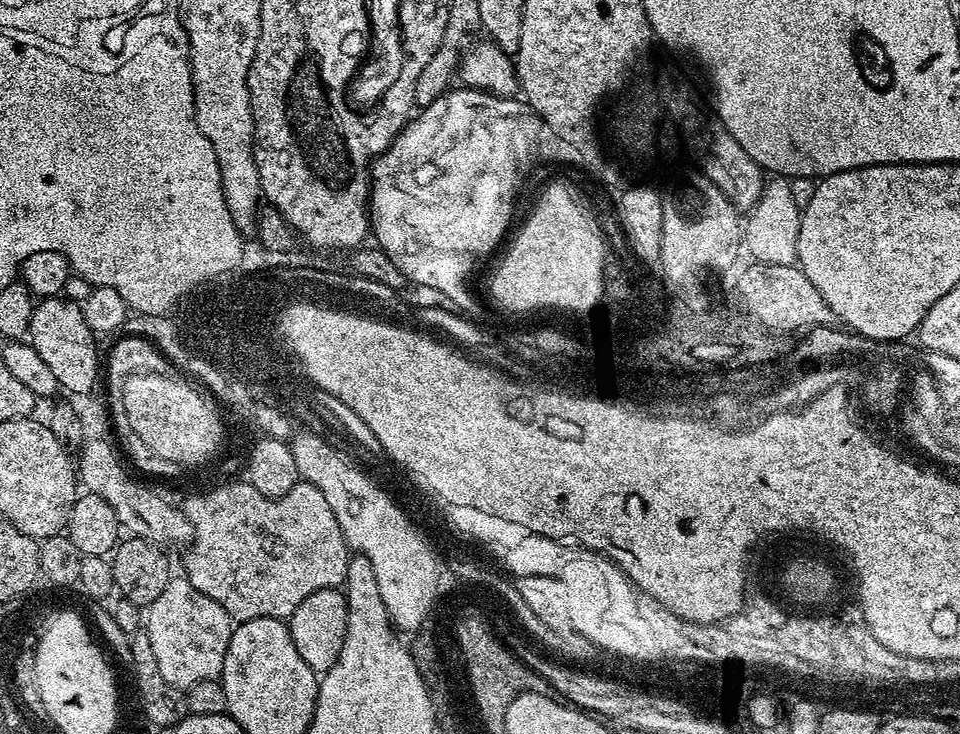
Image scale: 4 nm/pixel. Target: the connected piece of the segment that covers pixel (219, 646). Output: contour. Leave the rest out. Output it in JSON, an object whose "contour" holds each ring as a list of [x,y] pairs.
{"contour":[[[186,578],[169,580],[166,590],[146,608],[146,631],[158,670],[170,686],[181,690],[194,686],[194,682],[220,679],[233,627],[230,614],[214,598],[206,598],[206,594],[194,590]]]}

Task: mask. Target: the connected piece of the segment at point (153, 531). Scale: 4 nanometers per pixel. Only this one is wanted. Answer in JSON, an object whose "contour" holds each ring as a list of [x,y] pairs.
{"contour":[[[102,438],[85,439],[78,452],[80,458],[78,456],[76,460],[77,477],[83,489],[105,498],[106,502],[109,502],[110,506],[113,507],[121,527],[129,535],[154,541],[155,544],[161,546],[169,546],[168,544],[187,545],[191,541],[193,528],[190,526],[183,509],[177,505],[176,507],[172,506],[156,491],[146,486],[140,486],[132,480],[126,470],[127,465],[124,463],[121,453],[116,448],[115,450],[108,441]]]}

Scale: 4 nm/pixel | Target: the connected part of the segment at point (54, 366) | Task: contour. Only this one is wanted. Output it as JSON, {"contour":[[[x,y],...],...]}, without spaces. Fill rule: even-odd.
{"contour":[[[63,295],[41,299],[33,307],[27,339],[32,348],[38,350],[42,362],[59,382],[61,389],[68,392],[88,392],[102,376],[102,356],[96,353],[97,337],[86,326],[83,307]]]}

